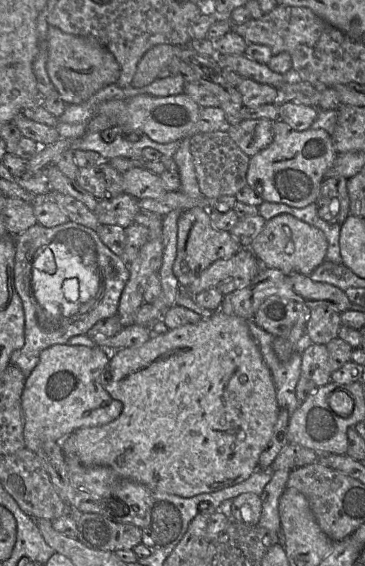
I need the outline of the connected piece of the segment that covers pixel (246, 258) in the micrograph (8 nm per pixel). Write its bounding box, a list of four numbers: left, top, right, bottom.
[183,248,262,296]

